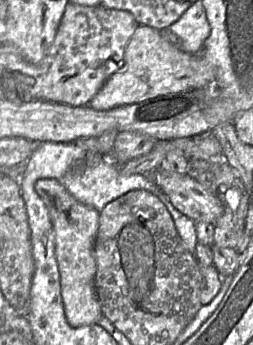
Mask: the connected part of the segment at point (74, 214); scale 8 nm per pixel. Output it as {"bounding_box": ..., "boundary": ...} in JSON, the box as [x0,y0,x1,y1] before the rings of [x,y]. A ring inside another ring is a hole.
{"bounding_box":[35,178,103,327],"boundary":[[[41,178],[37,180],[35,190],[47,206],[54,228],[55,253],[66,319],[72,327],[96,324],[103,315],[94,286],[94,244],[101,211],[76,200],[58,179]]]}

